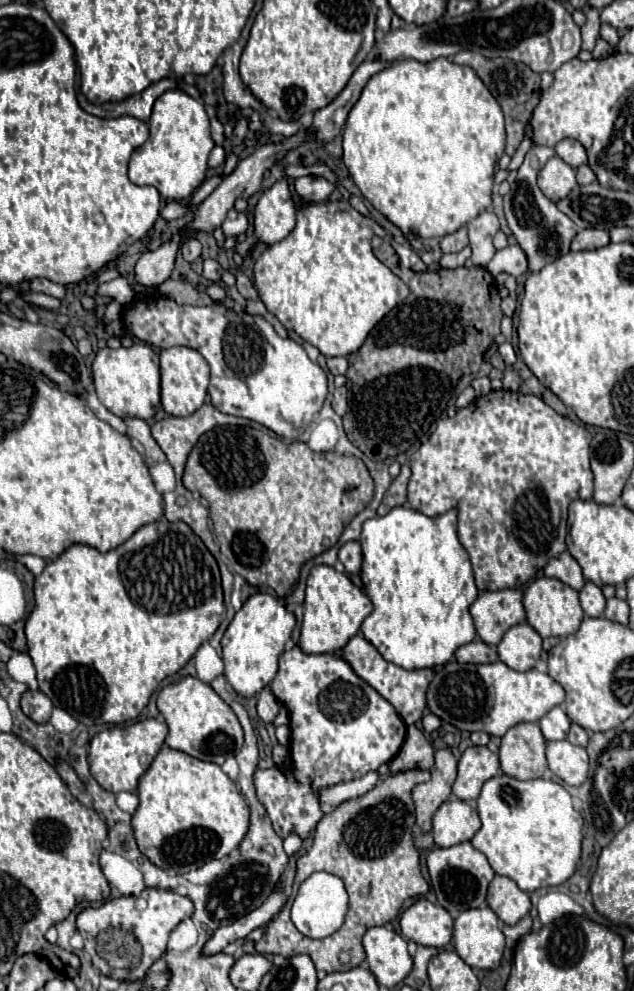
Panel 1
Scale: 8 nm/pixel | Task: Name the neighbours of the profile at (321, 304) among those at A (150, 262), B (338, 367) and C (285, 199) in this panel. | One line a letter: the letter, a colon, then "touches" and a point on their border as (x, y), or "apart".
A: apart
B: touches (336, 356)
C: touches (290, 231)

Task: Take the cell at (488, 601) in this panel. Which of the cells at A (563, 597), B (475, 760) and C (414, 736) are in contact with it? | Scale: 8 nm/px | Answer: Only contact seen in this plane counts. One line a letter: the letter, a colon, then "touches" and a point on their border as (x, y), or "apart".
A: touches (523, 605)
B: apart
C: apart

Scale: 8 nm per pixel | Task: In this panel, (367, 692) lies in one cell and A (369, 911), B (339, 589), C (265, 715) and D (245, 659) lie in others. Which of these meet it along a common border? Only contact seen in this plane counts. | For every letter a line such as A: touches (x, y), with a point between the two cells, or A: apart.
A: touches (317, 823)
B: touches (316, 653)
C: touches (274, 695)
D: touches (278, 666)

